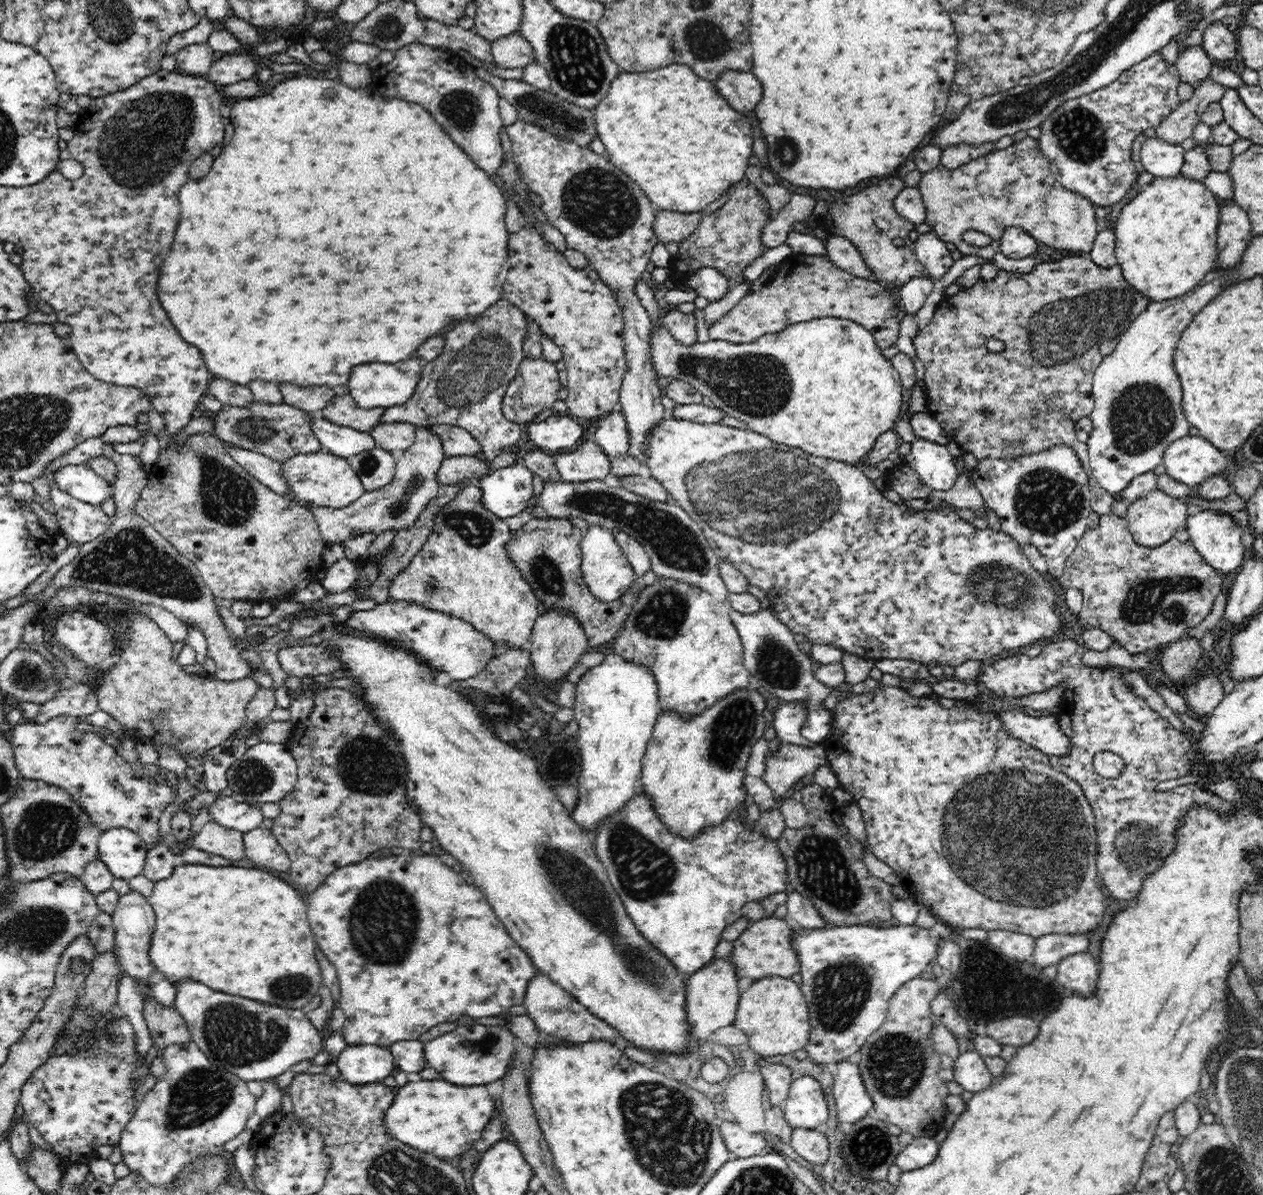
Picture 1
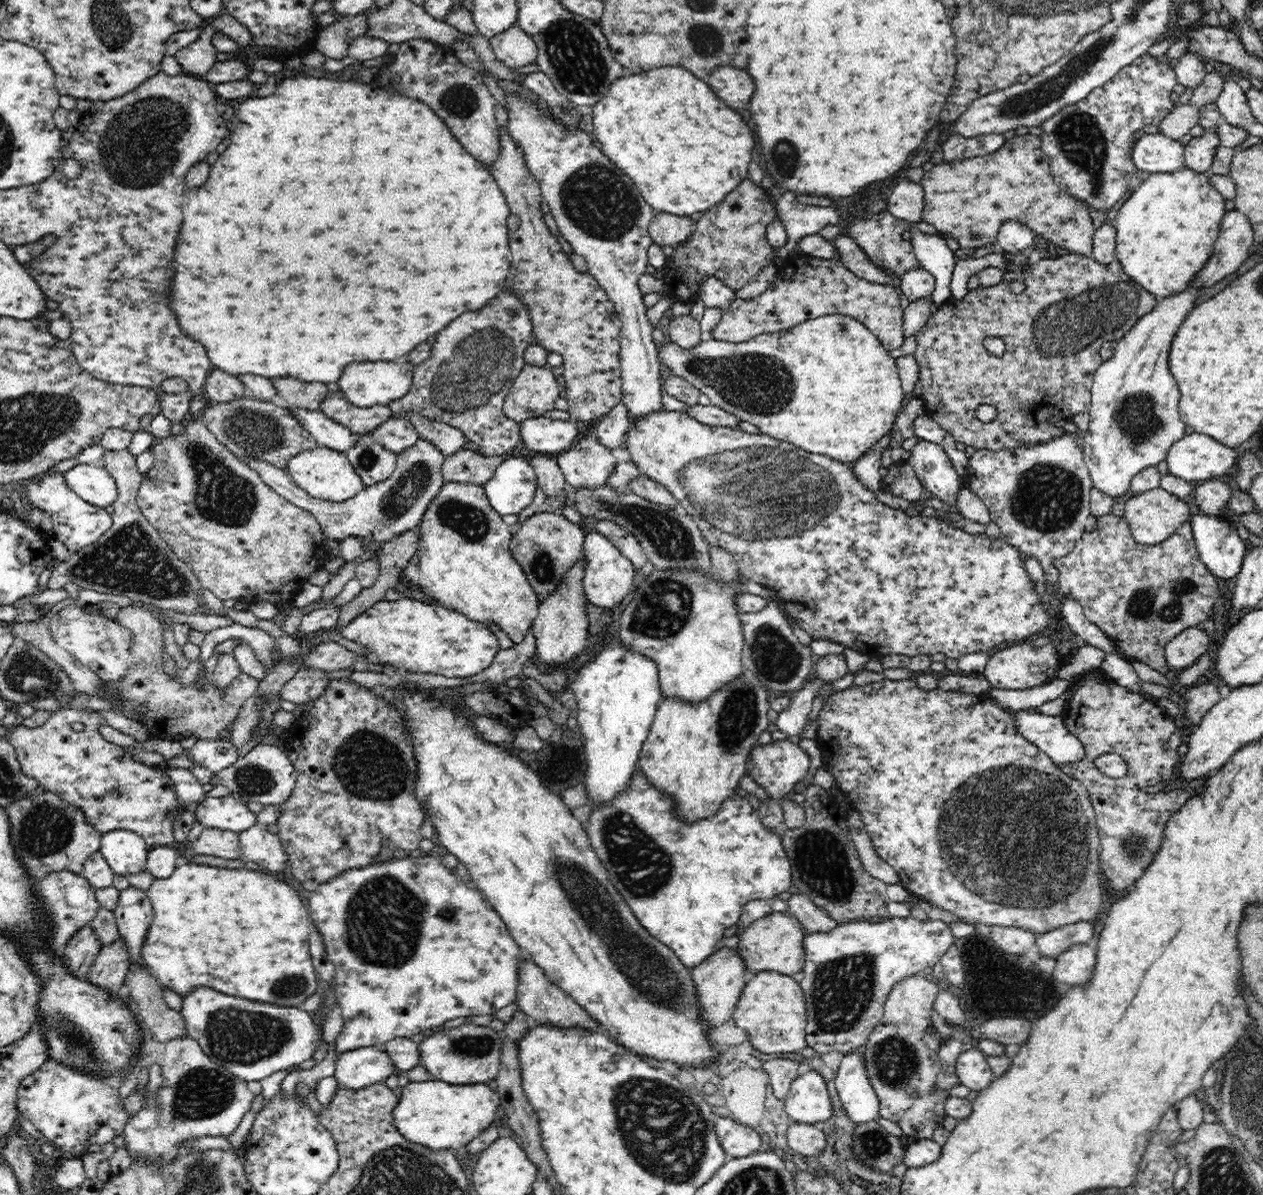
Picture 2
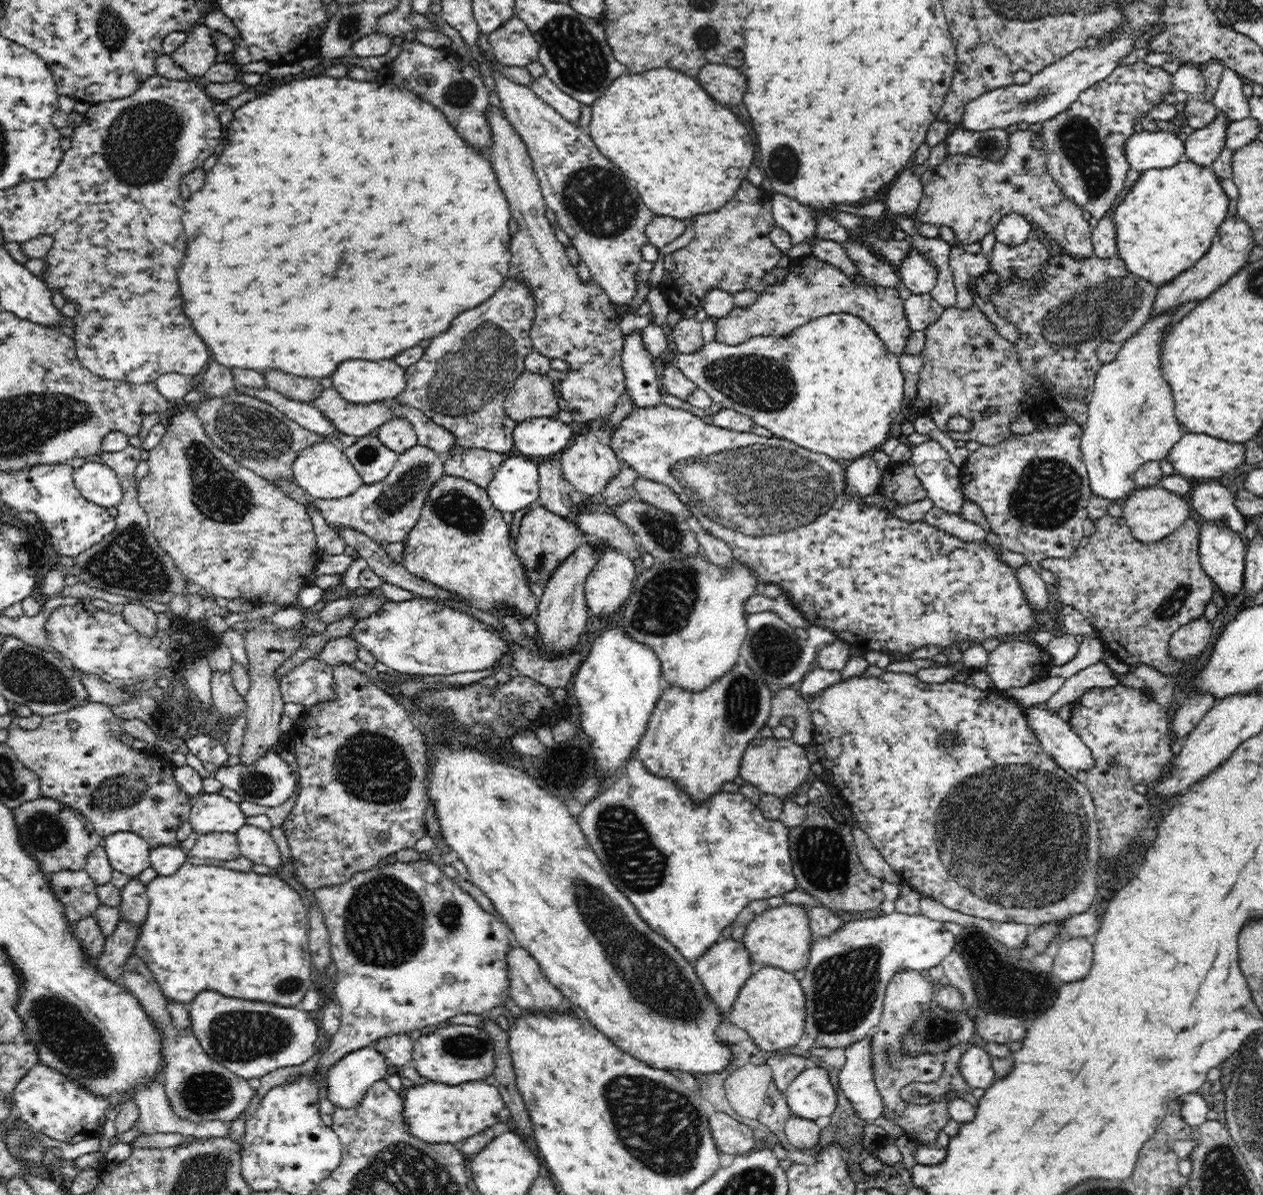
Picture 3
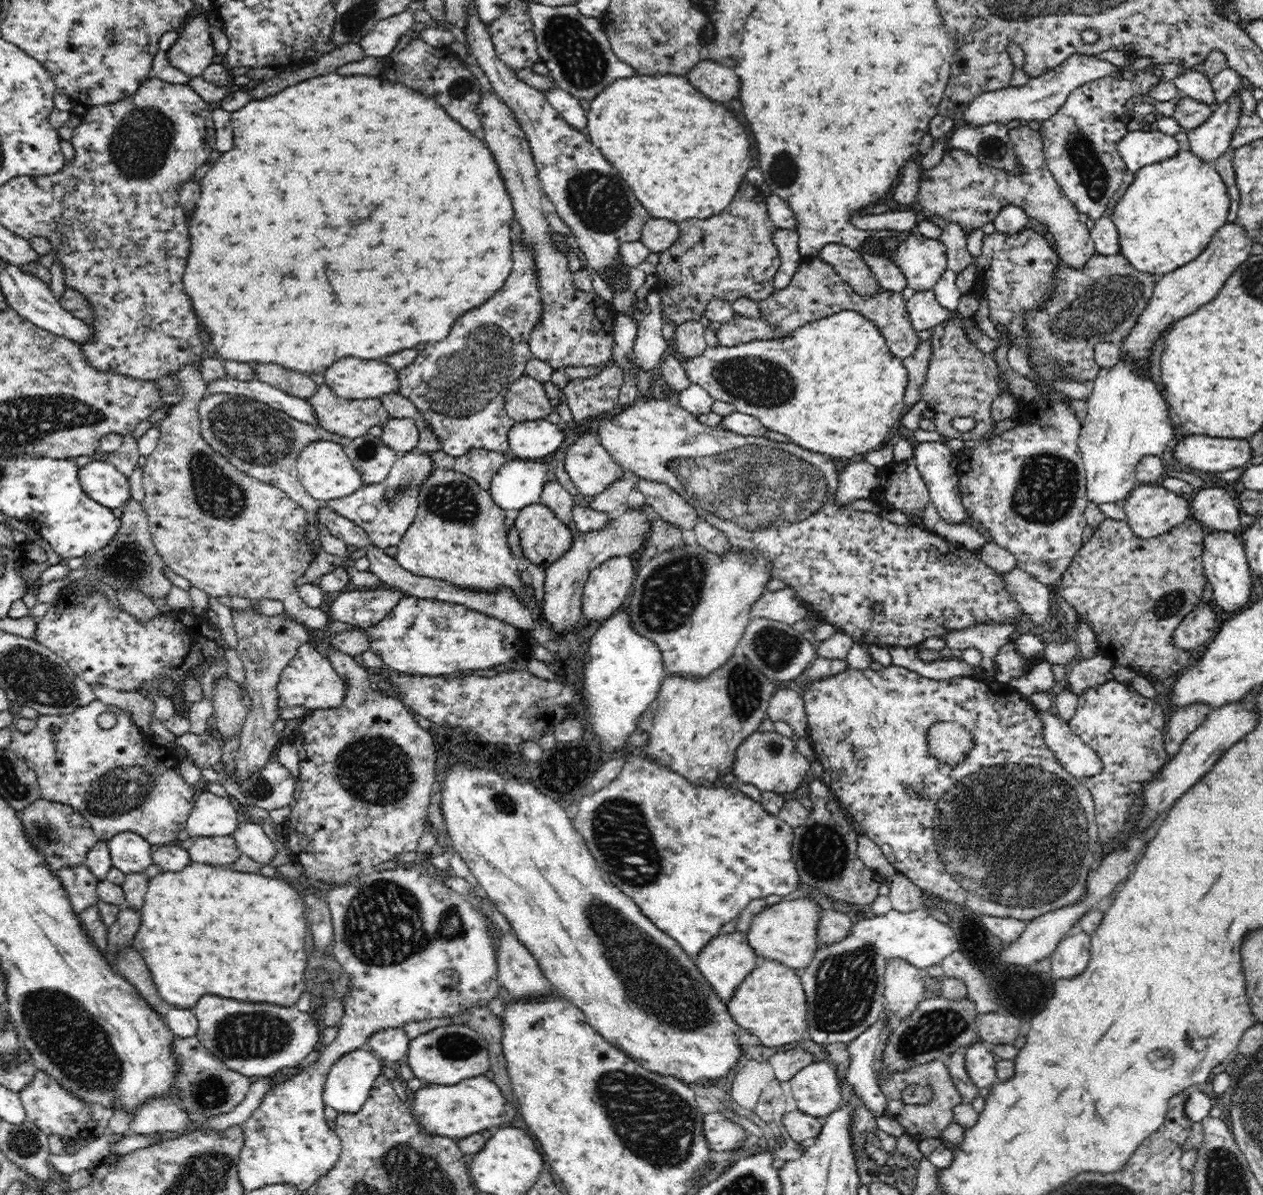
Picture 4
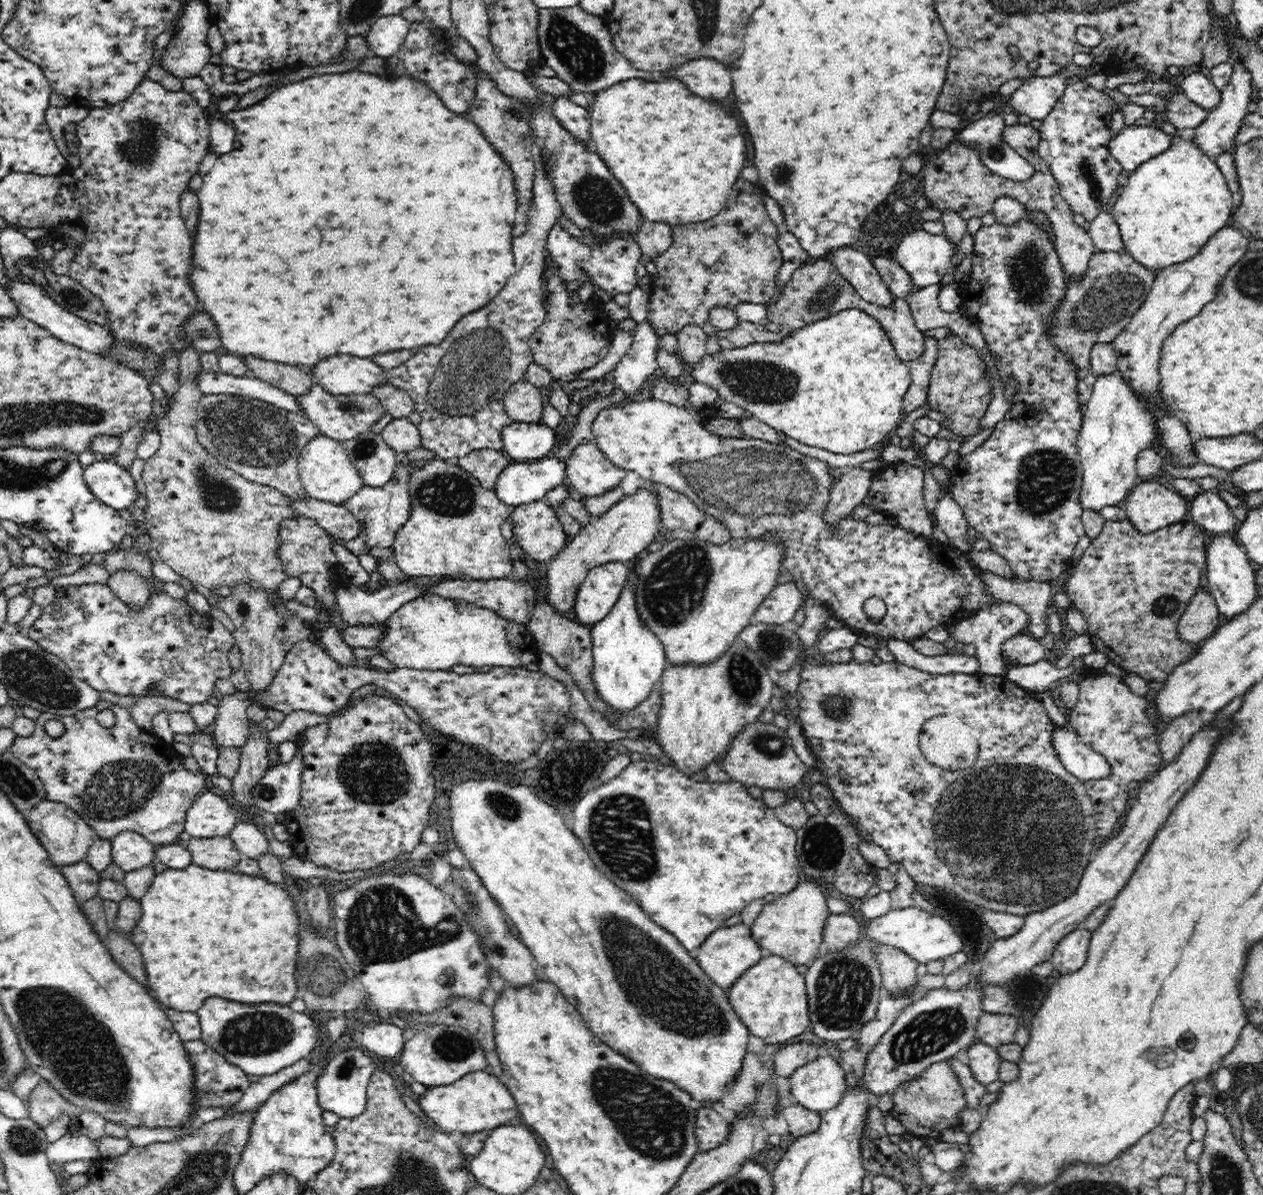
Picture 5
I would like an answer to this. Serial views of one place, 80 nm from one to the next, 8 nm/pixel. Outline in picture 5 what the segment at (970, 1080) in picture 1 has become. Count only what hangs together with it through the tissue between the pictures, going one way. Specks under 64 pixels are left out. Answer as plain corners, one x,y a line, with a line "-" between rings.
975,1042
967,1052
966,1064
976,1081
987,1085
999,1080
1003,1059
998,1051
988,1044

